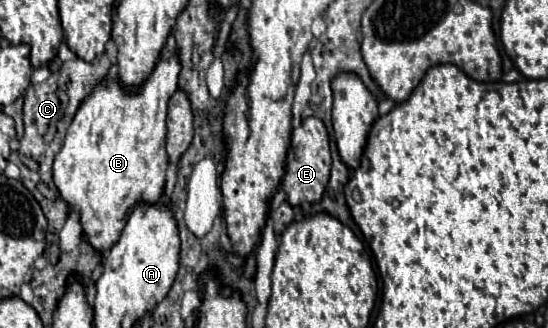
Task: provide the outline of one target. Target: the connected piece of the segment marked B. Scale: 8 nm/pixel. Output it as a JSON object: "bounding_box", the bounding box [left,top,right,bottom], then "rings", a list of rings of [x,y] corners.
{"bounding_box":[53,54,181,254],"rings":[[[175,54],[169,60],[159,60],[157,68],[145,80],[137,94],[125,94],[123,86],[115,80],[109,88],[99,84],[95,92],[79,106],[69,130],[67,138],[55,156],[53,162],[53,182],[65,198],[65,204],[71,210],[79,210],[79,222],[83,226],[83,236],[89,238],[89,244],[97,254],[107,254],[129,218],[129,214],[139,206],[147,204],[153,206],[163,196],[165,174],[167,174],[167,152],[165,152],[165,116],[167,116],[167,102],[177,92],[177,76],[181,64]]]}

